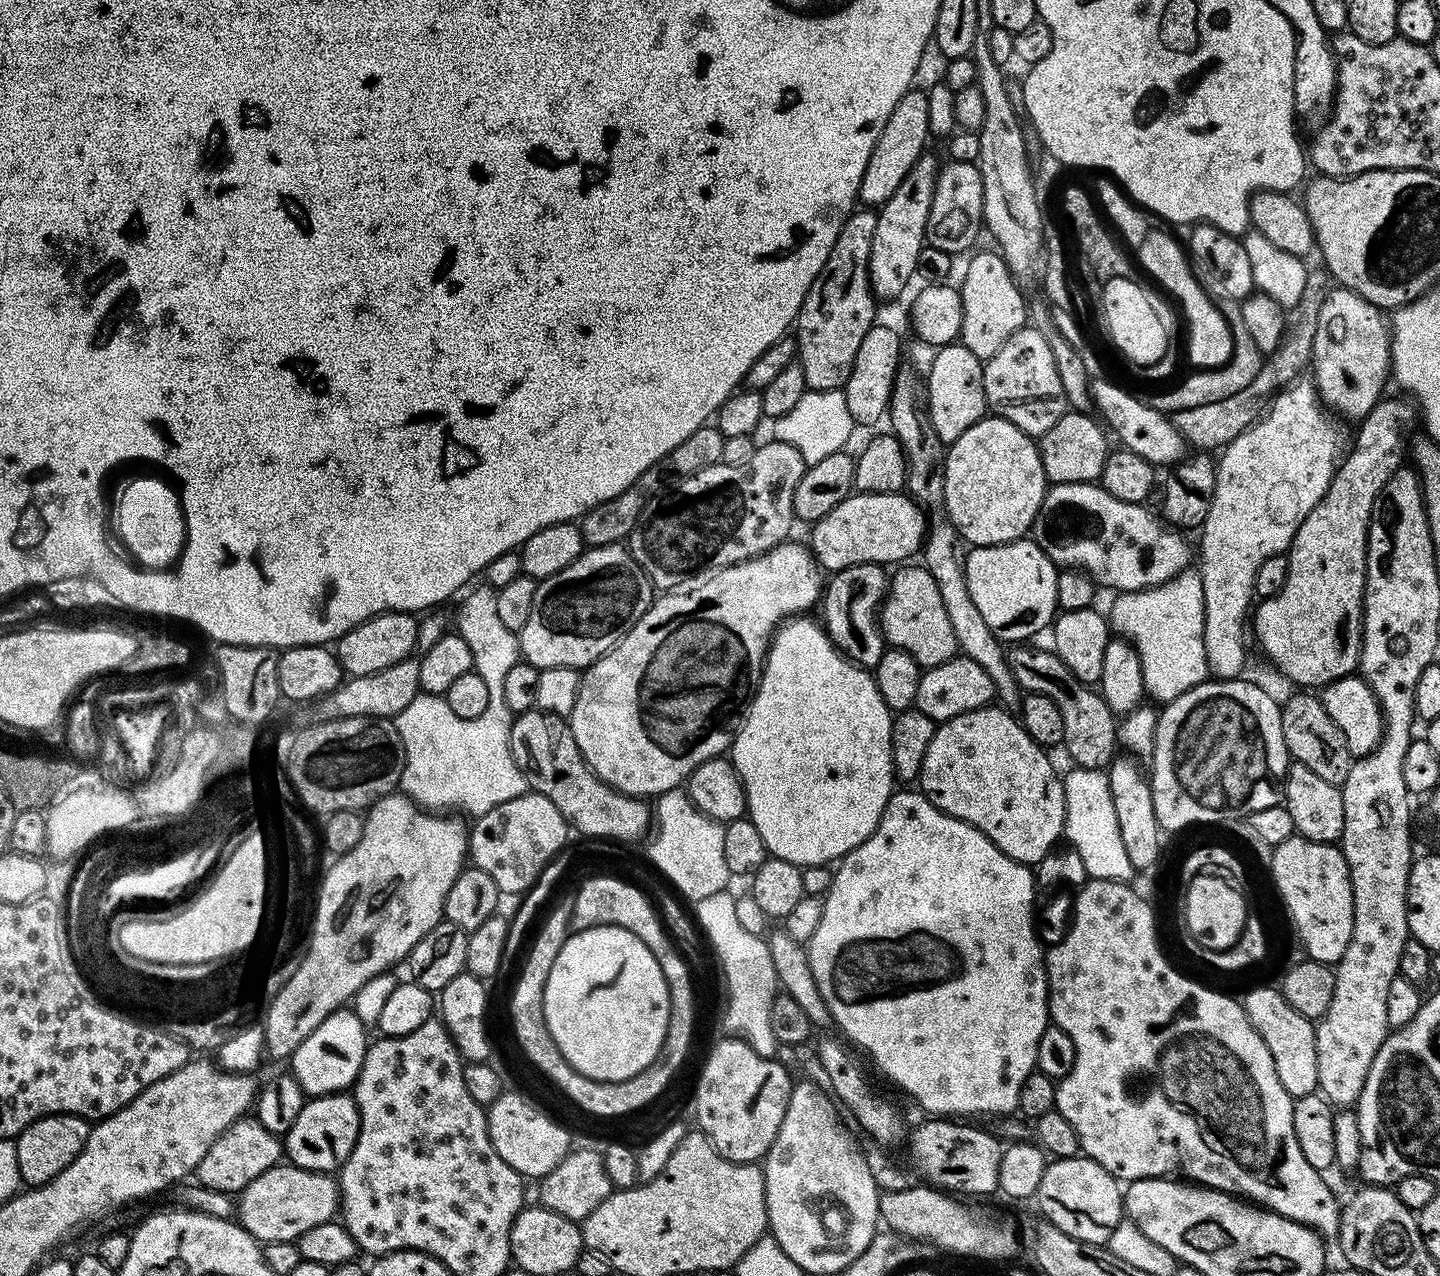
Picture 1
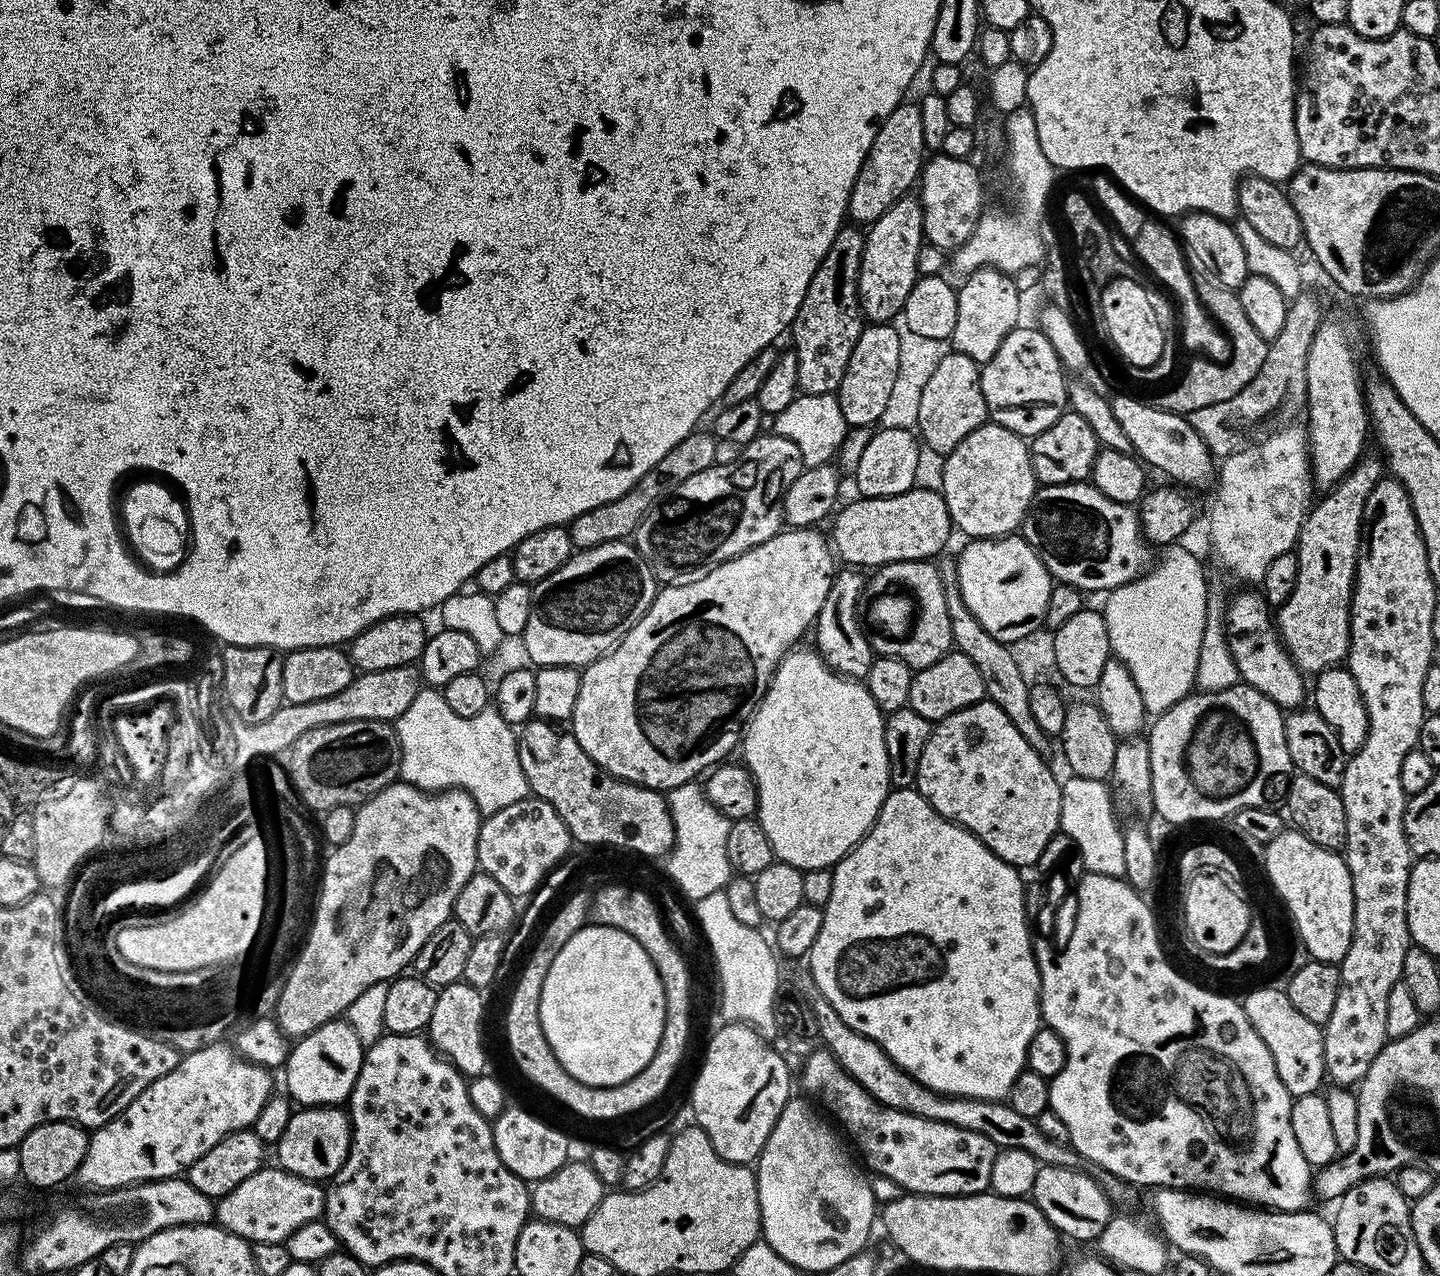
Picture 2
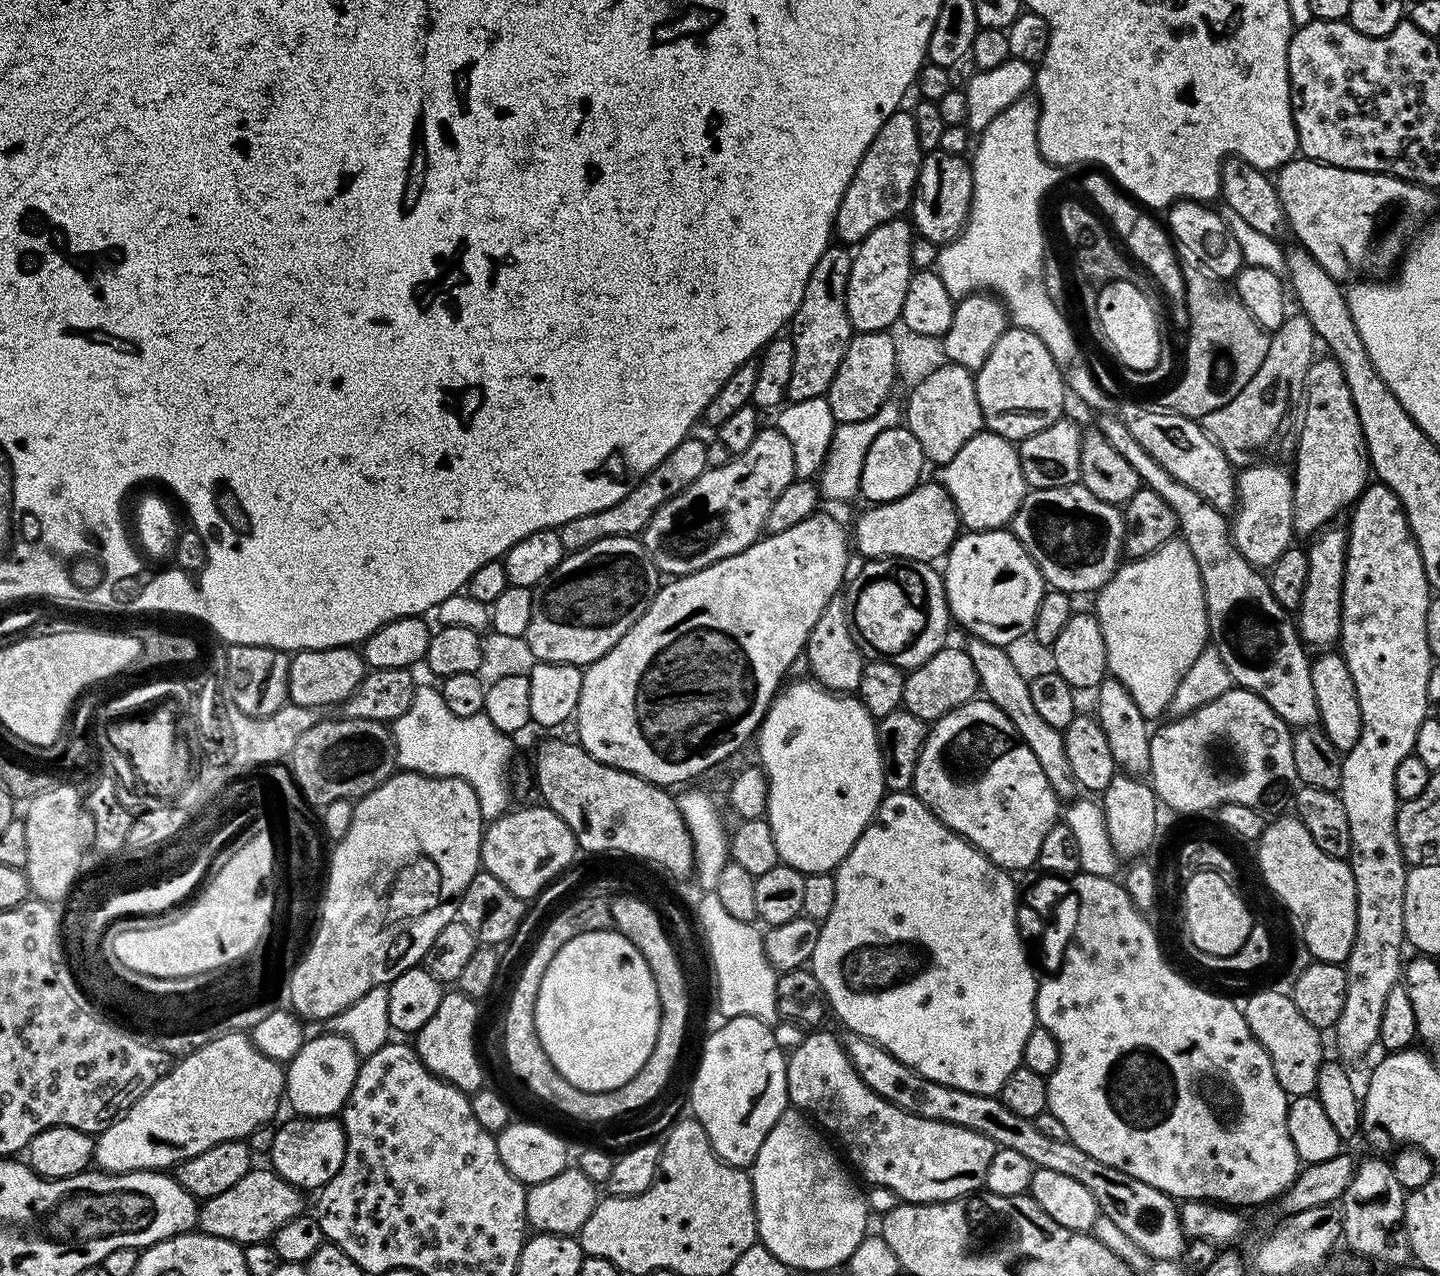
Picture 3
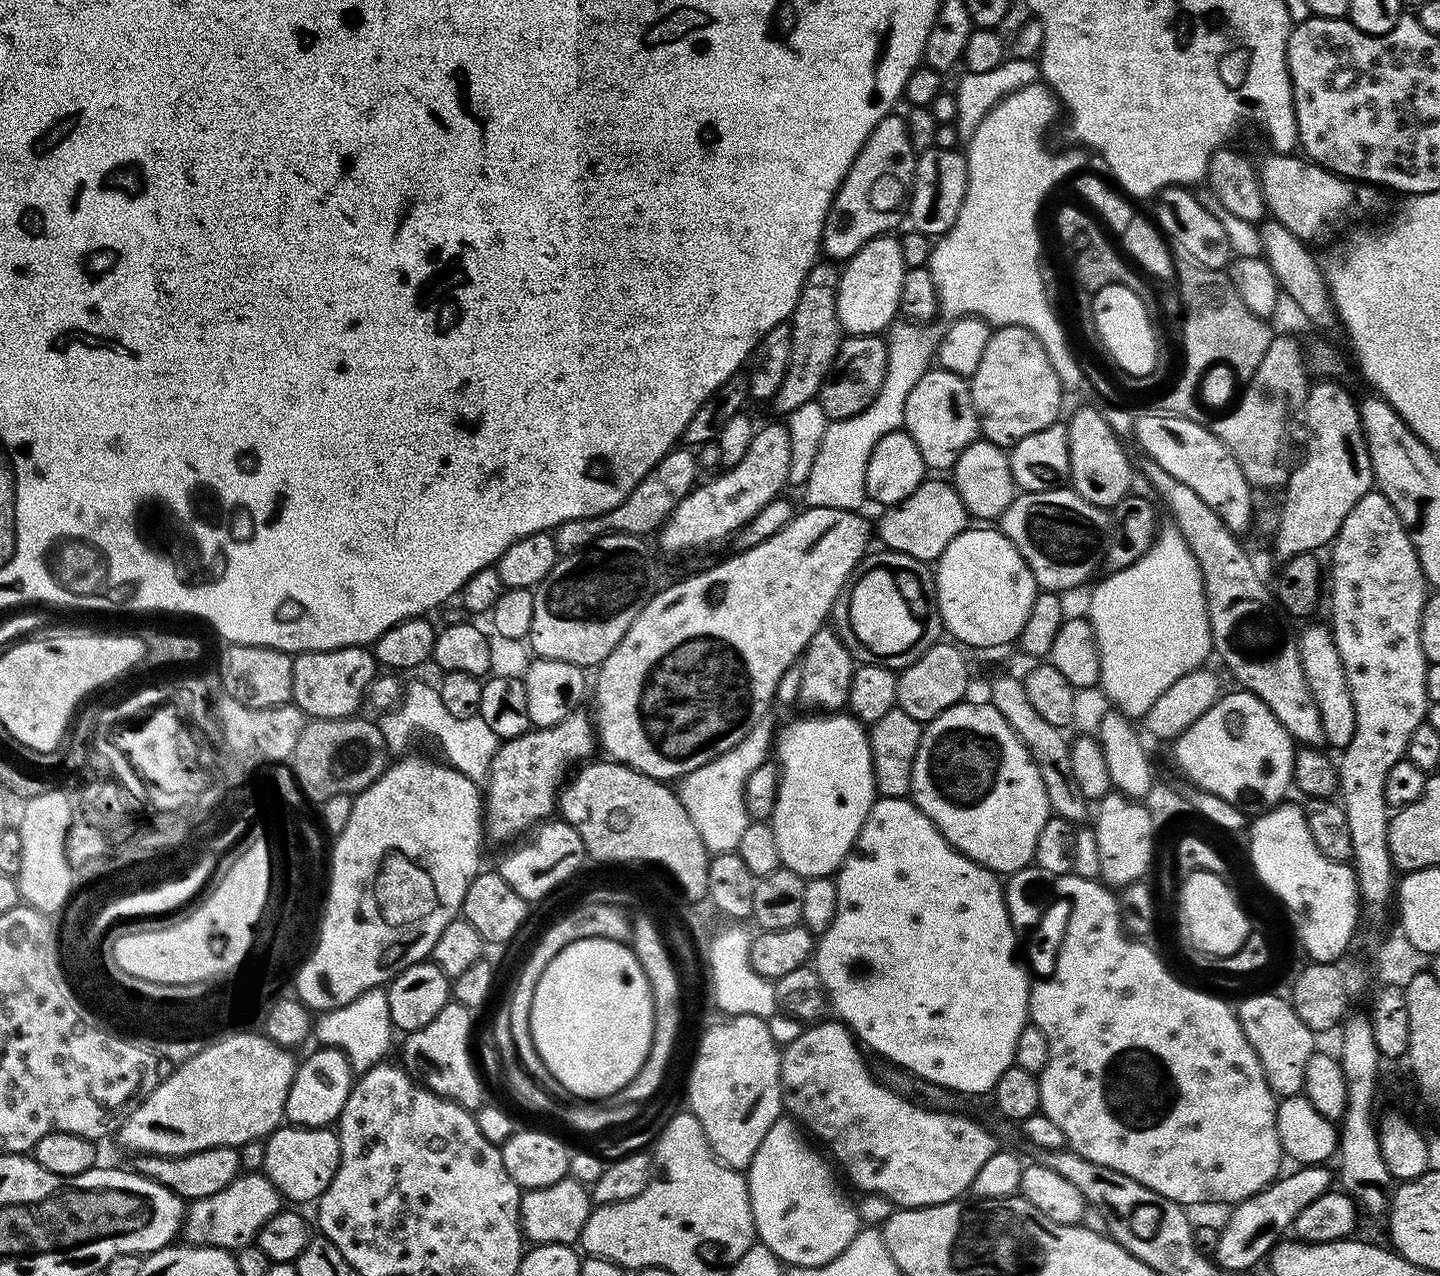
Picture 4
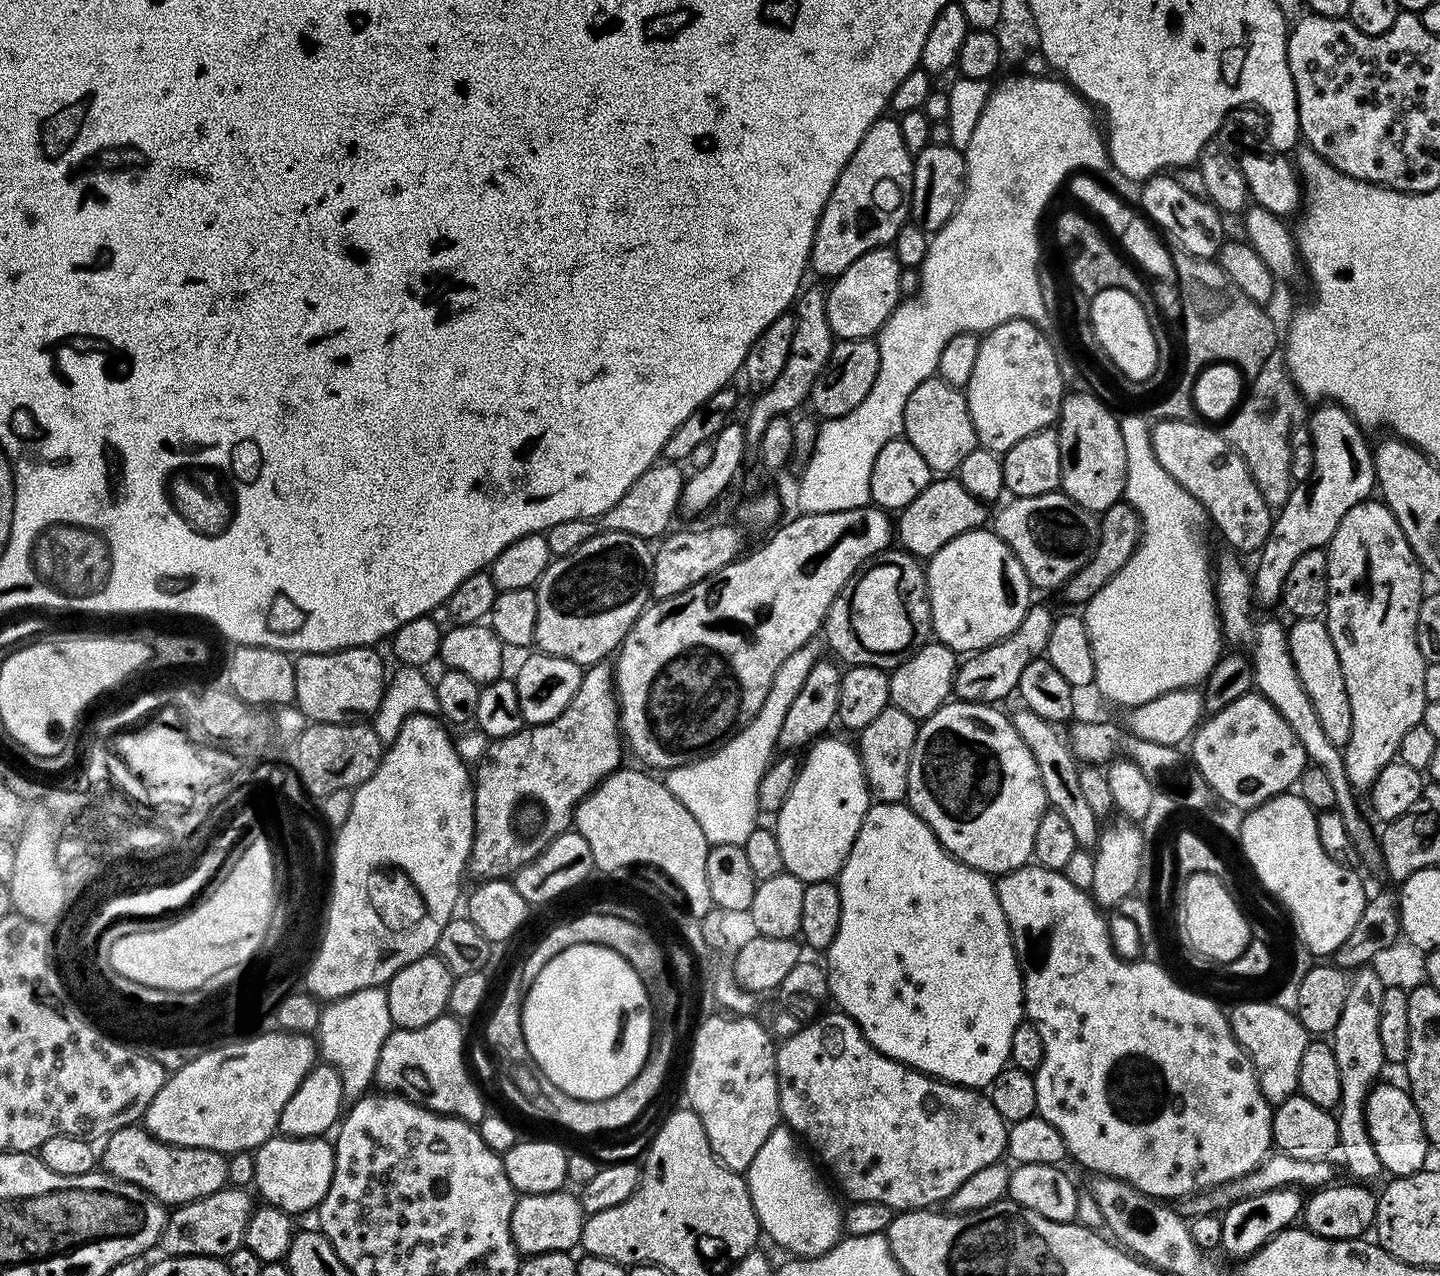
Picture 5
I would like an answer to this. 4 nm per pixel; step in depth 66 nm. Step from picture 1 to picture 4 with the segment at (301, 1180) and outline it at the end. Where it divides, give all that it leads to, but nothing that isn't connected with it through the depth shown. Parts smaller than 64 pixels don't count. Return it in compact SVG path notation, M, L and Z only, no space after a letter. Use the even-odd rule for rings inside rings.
M263 1171L244 1172L236 1177L230 1186L218 1190L218 1194L210 1194L206 1198L198 1198L187 1205L184 1214L182 1236L187 1243L194 1246L210 1246L211 1248L225 1248L227 1252L235 1254L238 1249L255 1241L256 1235L274 1218L274 1214L281 1211L282 1197L280 1191L270 1182L270 1178Z

